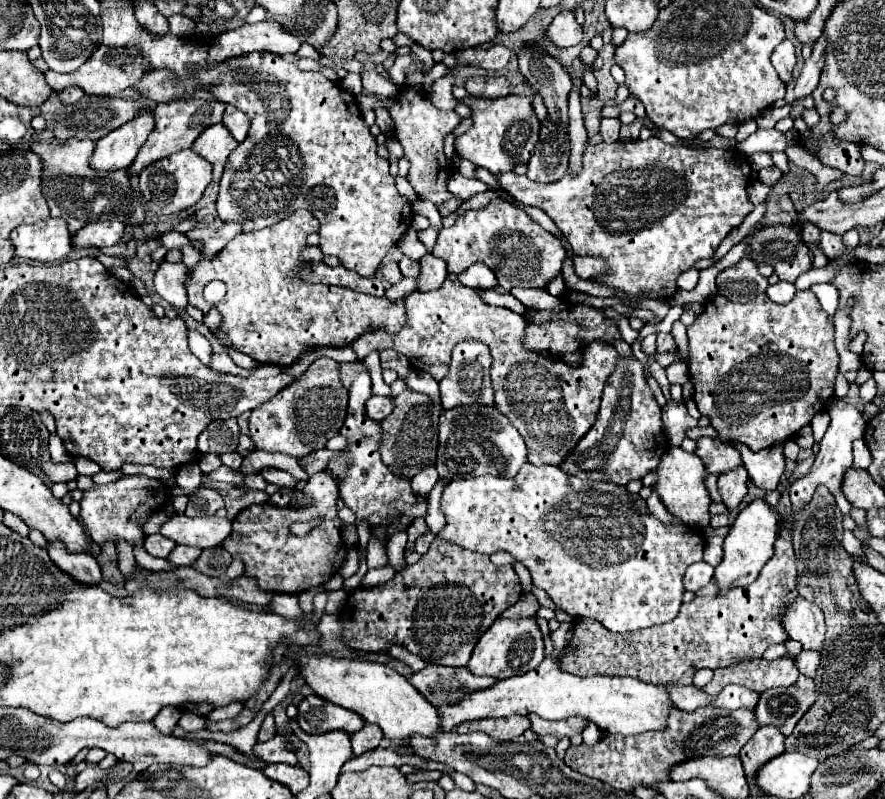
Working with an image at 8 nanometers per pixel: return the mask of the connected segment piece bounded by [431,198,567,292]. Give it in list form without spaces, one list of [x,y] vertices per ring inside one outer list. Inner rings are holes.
[[[493,198],[481,210],[465,210],[453,226],[439,232],[431,254],[445,260],[447,270],[453,274],[461,274],[471,264],[483,262],[493,270],[505,292],[511,292],[511,288],[545,288],[561,272],[567,256],[561,240],[543,230],[521,208],[501,198]]]

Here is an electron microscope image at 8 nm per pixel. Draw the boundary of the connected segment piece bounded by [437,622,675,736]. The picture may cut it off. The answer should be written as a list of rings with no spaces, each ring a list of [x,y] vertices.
[[[563,622],[551,638],[555,642],[555,652],[551,658],[545,658],[535,670],[513,676],[507,680],[495,682],[487,690],[475,690],[475,694],[467,694],[457,704],[439,706],[439,728],[445,732],[453,732],[459,724],[481,720],[481,718],[503,718],[511,714],[537,714],[545,720],[563,720],[569,716],[581,716],[595,722],[603,732],[617,732],[623,736],[643,734],[649,730],[665,730],[667,716],[675,708],[669,698],[669,692],[663,686],[645,684],[639,678],[609,678],[609,676],[593,676],[579,678],[559,670],[559,658],[563,656],[565,644],[571,640],[573,624]]]

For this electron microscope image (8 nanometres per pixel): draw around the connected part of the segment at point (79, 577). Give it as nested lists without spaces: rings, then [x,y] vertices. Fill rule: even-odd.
[[[51,542],[49,558],[55,562],[57,568],[61,568],[65,574],[69,574],[79,584],[97,586],[101,582],[99,564],[89,552],[71,554],[71,552],[67,552],[67,548],[61,542]]]

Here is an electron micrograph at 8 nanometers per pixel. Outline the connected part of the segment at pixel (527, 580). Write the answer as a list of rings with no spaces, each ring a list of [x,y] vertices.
[[[517,561],[513,565],[513,567],[521,582],[523,593],[530,592],[532,586],[532,578],[527,568],[525,568],[523,564]]]

